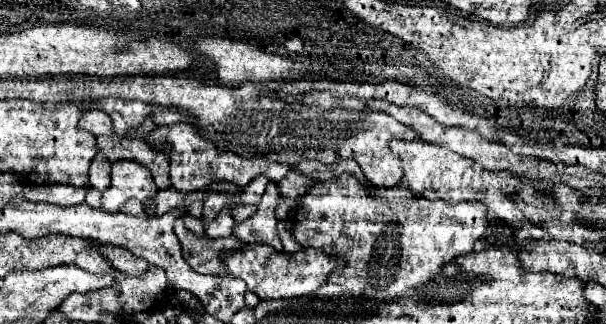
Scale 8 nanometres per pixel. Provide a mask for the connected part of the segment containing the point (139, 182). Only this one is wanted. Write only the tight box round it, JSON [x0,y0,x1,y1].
[101,161,157,213]

